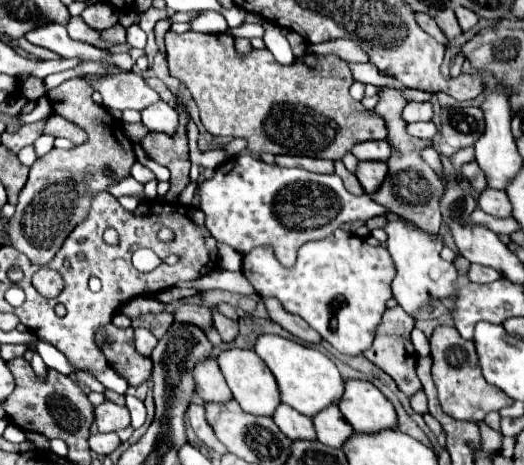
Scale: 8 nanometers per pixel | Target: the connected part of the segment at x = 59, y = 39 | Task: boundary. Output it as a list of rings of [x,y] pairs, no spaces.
[[[51,23],[47,27],[39,27],[35,31],[29,31],[25,35],[25,39],[33,45],[45,47],[61,57],[79,57],[83,61],[103,61],[109,53],[105,49],[93,47],[89,43],[81,43],[81,41],[73,41],[67,35],[67,29],[59,23]]]

